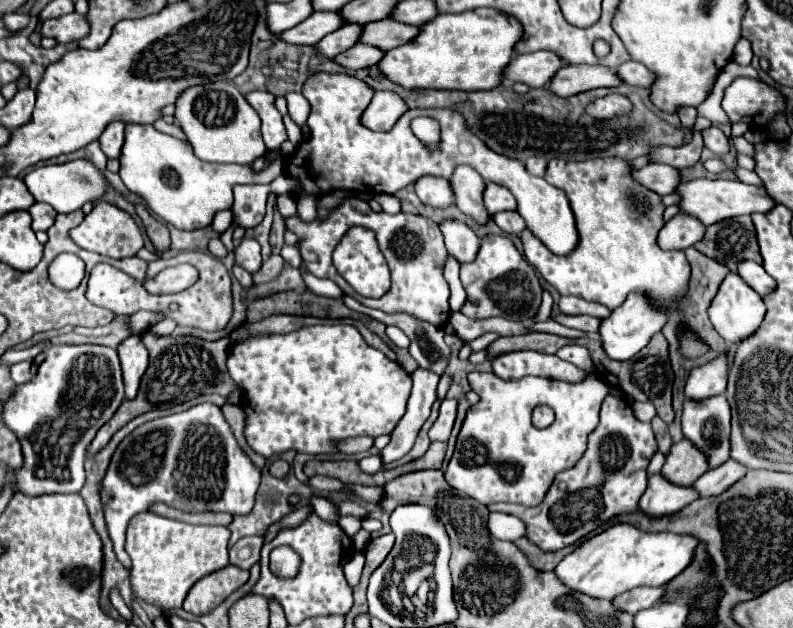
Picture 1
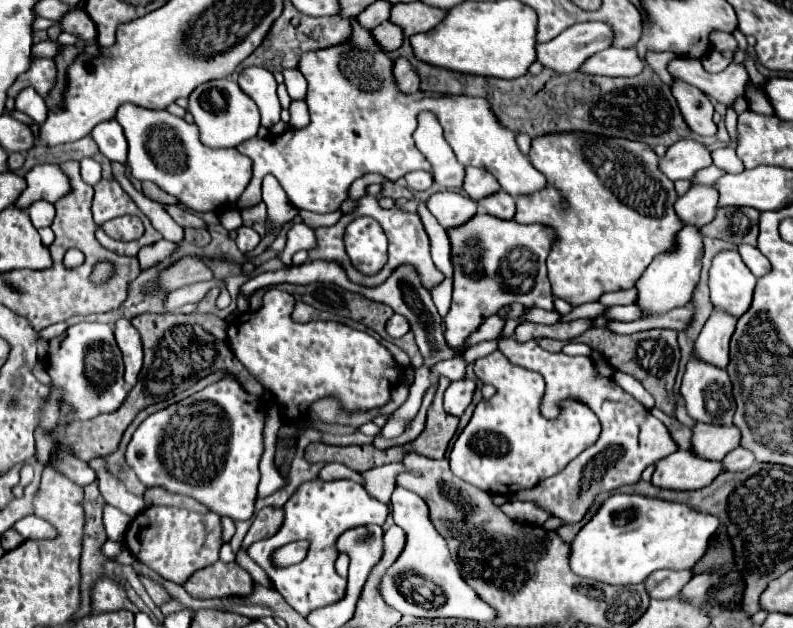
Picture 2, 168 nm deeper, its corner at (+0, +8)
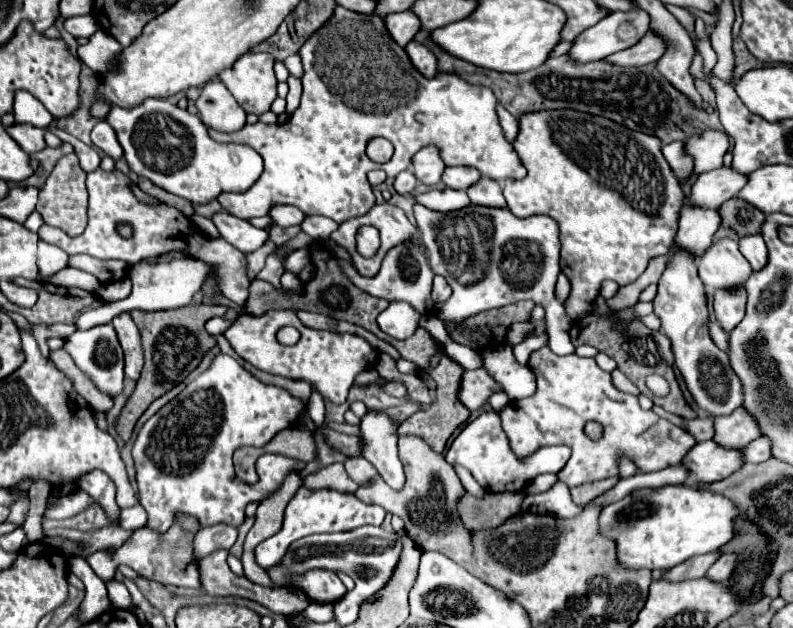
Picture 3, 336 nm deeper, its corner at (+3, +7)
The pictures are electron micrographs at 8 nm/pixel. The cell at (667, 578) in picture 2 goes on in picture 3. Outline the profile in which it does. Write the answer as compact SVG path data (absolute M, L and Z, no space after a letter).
M719 551L707 553L707 555L699 555L699 557L691 557L689 561L675 565L673 569L667 569L663 573L661 579L665 581L689 581L689 579L701 579L705 575L705 571L719 559Z

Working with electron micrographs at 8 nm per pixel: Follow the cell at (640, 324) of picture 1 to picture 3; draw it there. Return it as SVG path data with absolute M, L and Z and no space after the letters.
M685 205L681 209L681 219L679 219L679 231L673 239L671 253L681 245L681 249L689 249L689 253L697 253L697 259L705 249L711 245L711 239L715 231L721 225L721 217L717 209L701 209L701 207L691 207Z

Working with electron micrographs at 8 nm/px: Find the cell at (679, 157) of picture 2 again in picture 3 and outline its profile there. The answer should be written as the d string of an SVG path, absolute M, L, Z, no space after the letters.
M703 131L685 141L685 153L693 157L693 175L719 169L723 165L723 155L729 149L729 137L719 131Z

